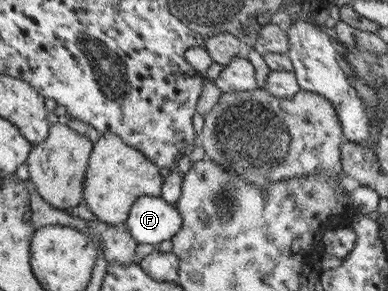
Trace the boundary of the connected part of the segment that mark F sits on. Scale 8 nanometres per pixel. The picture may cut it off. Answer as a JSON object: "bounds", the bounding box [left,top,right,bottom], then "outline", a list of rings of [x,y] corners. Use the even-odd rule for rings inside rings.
{"bounds":[122,196,181,247],"outline":[[[141,196],[132,203],[122,225],[137,244],[156,247],[178,232],[181,216],[175,205],[164,202],[162,197]]]}

